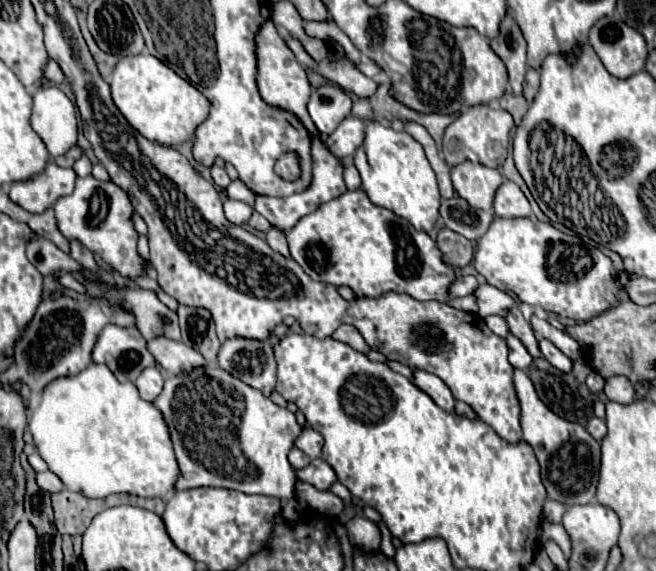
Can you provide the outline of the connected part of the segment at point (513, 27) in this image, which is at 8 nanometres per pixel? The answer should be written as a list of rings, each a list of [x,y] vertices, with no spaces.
[[[506,16],[500,26],[500,36],[490,42],[492,50],[508,68],[508,80],[514,94],[522,94],[526,74],[526,42],[512,16]]]

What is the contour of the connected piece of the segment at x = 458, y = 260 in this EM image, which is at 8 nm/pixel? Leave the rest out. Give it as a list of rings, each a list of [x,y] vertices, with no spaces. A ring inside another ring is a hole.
[[[442,228],[438,232],[436,242],[438,242],[438,248],[444,254],[444,260],[454,268],[462,268],[474,258],[472,242],[466,240],[464,236],[458,236],[456,232],[450,232],[448,228]]]

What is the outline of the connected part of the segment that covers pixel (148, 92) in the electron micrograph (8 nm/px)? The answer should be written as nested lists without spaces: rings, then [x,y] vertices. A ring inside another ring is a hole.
[[[152,54],[120,58],[110,78],[110,90],[116,108],[128,124],[144,138],[166,146],[178,146],[190,140],[190,136],[194,136],[194,128],[206,120],[210,110],[210,102],[202,92]]]

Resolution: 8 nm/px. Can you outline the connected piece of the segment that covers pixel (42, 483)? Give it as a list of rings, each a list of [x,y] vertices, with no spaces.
[[[40,472],[36,474],[36,484],[44,490],[44,492],[60,492],[64,488],[64,484],[58,480],[58,476],[54,476],[52,472]]]

